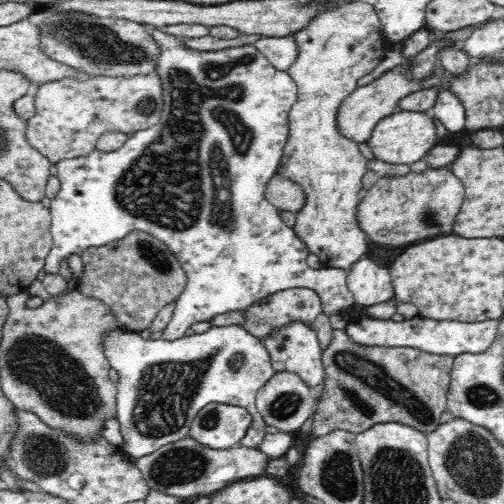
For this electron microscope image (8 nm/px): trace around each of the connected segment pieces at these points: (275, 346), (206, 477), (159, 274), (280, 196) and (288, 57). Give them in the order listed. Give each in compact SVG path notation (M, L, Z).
M290 322L288 326L272 332L261 341L268 349L271 365L275 372L293 372L297 374L311 389L317 390L324 382L323 350L321 349L316 331L300 322Z
M188 436L158 448L156 452L136 459L135 462L138 469L144 473L144 479L151 491L178 498L188 498L190 496L210 496L240 480L256 478L266 472L266 465L270 460L271 458L260 448L246 448L237 445L228 450L212 450L198 444Z
M140 230L129 232L128 236L114 243L85 249L81 257L84 272L76 290L102 302L116 322L128 331L148 329L164 306L182 296L188 282L188 275L172 250L158 238Z
M276 174L268 182L265 195L270 203L284 212L298 214L304 208L304 204L306 204L304 187L301 184L284 178L280 174Z
M262 37L253 42L253 45L268 58L268 61L280 71L287 72L298 56L295 38Z

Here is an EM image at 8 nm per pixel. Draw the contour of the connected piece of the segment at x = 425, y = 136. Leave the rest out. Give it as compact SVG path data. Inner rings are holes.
M404 109L379 120L367 144L378 160L392 164L412 164L424 159L434 146L440 144L440 140L434 116L429 112Z

